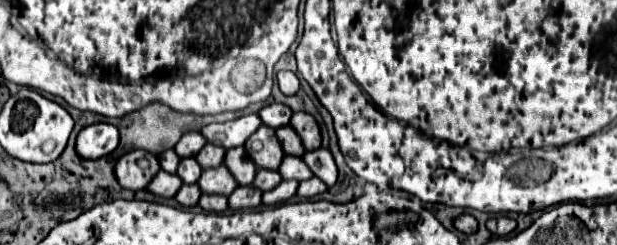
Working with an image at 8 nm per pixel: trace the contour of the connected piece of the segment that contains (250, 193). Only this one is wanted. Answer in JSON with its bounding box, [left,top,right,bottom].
[229,185,261,209]

